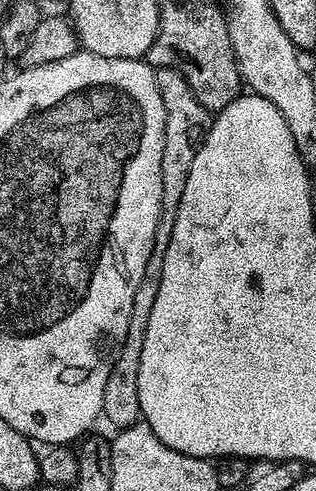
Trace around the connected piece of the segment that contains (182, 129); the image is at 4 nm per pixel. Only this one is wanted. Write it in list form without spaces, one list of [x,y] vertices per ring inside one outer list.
[[[155,69],[155,78],[157,91],[161,91],[161,103],[165,103],[165,151],[161,153],[161,215],[153,239],[153,251],[149,255],[149,263],[145,263],[145,275],[141,275],[137,295],[133,295],[129,331],[125,335],[123,346],[115,355],[113,371],[109,371],[109,379],[105,383],[102,420],[115,425],[116,430],[128,429],[143,415],[141,395],[137,395],[137,371],[141,371],[141,347],[145,343],[145,327],[153,312],[153,302],[157,299],[157,287],[161,287],[165,250],[169,248],[169,239],[173,235],[173,223],[177,219],[177,207],[185,192],[185,183],[189,180],[189,170],[193,168],[193,155],[197,155],[199,144],[207,138],[213,120],[211,110],[201,104],[197,95],[193,95],[193,87],[185,83],[185,79],[176,69]]]

